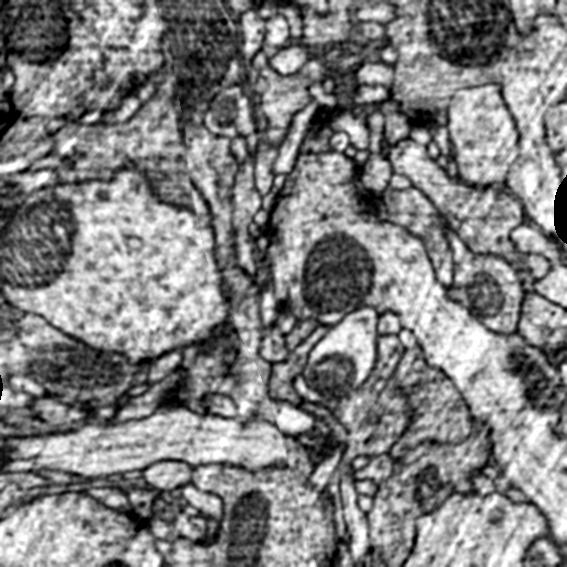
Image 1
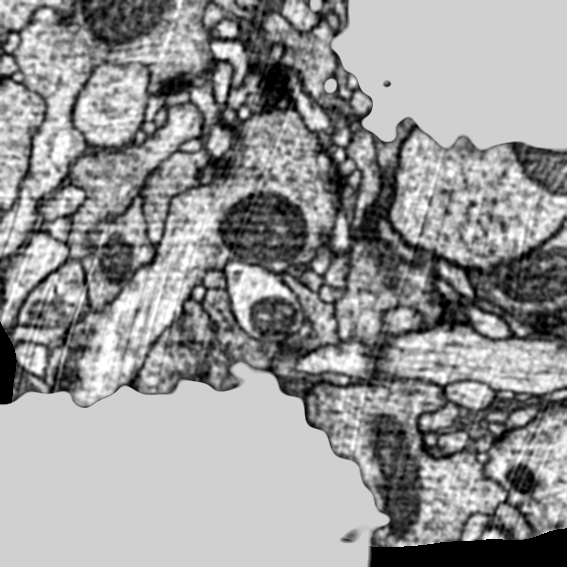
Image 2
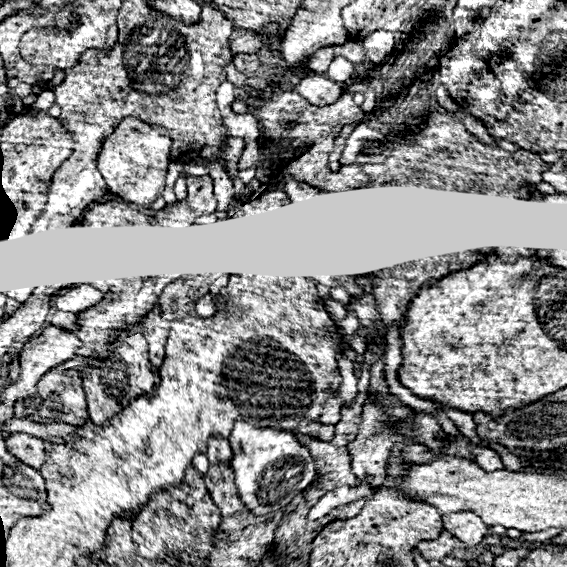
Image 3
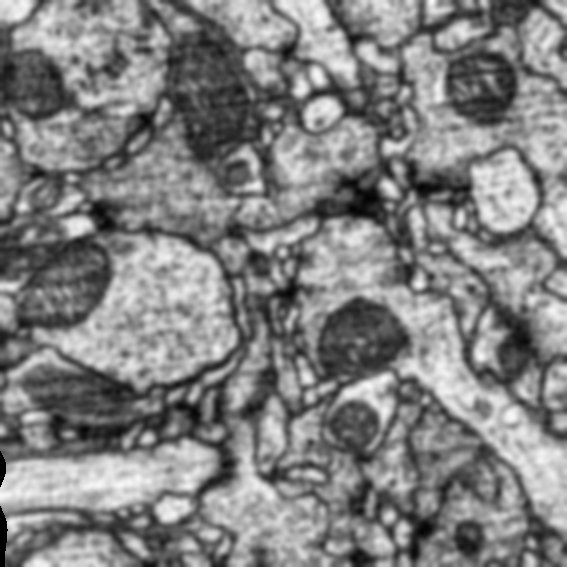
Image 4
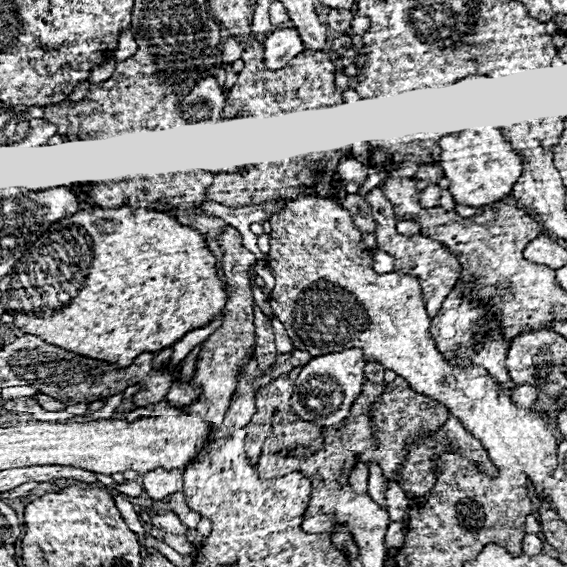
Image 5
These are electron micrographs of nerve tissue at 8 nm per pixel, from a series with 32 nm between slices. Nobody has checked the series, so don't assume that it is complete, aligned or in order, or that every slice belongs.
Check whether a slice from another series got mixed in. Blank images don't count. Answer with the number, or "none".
none

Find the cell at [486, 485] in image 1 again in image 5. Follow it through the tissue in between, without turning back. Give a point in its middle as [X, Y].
[533, 546]

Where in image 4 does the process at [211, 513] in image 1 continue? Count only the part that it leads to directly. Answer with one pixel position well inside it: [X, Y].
[208, 535]

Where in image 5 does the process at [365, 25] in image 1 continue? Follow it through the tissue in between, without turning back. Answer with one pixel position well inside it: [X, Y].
[340, 20]

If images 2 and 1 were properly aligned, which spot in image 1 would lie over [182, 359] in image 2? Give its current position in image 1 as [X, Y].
[424, 401]

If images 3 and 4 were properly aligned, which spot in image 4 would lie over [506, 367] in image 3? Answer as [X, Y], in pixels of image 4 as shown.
[132, 338]

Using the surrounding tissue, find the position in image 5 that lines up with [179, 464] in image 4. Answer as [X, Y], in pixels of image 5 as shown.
[175, 437]

